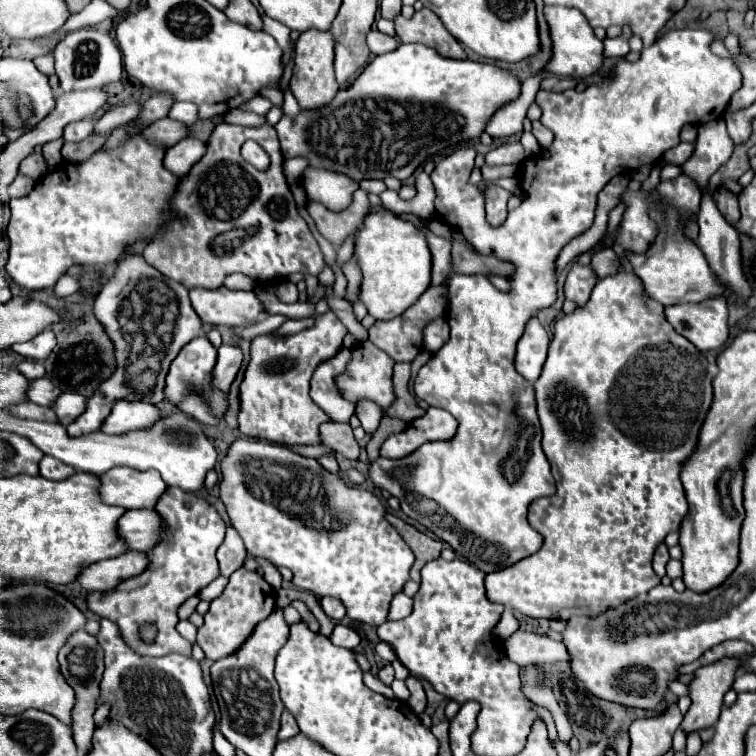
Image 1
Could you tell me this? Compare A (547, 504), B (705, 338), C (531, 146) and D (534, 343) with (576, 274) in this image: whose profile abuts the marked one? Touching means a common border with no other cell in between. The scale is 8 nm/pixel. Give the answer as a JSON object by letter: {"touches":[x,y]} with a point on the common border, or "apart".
{"A":{"touches":[589,295]},"B":"apart","C":"apart","D":"apart"}

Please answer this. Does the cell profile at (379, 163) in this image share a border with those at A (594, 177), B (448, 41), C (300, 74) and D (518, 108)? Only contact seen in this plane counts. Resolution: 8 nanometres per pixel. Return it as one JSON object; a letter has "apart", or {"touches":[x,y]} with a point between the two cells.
{"A":{"touches":[460,144]},"B":{"touches":[434,49]},"C":{"touches":[323,105]},"D":{"touches":[502,106]}}

